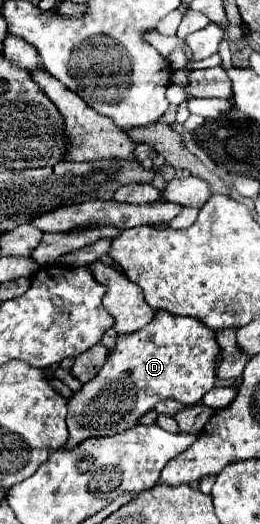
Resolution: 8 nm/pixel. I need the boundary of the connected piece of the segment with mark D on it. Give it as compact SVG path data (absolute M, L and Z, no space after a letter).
M162 309L156 311L154 319L144 329L118 335L116 347L98 375L70 397L66 417L70 435L64 447L72 449L88 437L128 431L164 399L176 399L182 405L198 403L216 383L214 363L218 351L216 333L206 329L200 319L172 315Z

